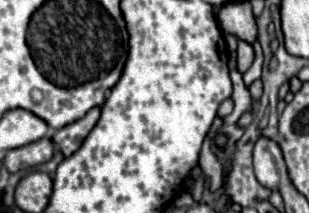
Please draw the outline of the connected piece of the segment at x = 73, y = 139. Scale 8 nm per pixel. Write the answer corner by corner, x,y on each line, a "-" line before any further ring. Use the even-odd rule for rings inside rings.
91,108
81,120
77,120
73,124
67,124
65,128
57,130
57,134
53,136
53,142
63,150
65,156
71,156
73,152
77,152
81,148
83,140
93,130
99,116
101,116
101,108

